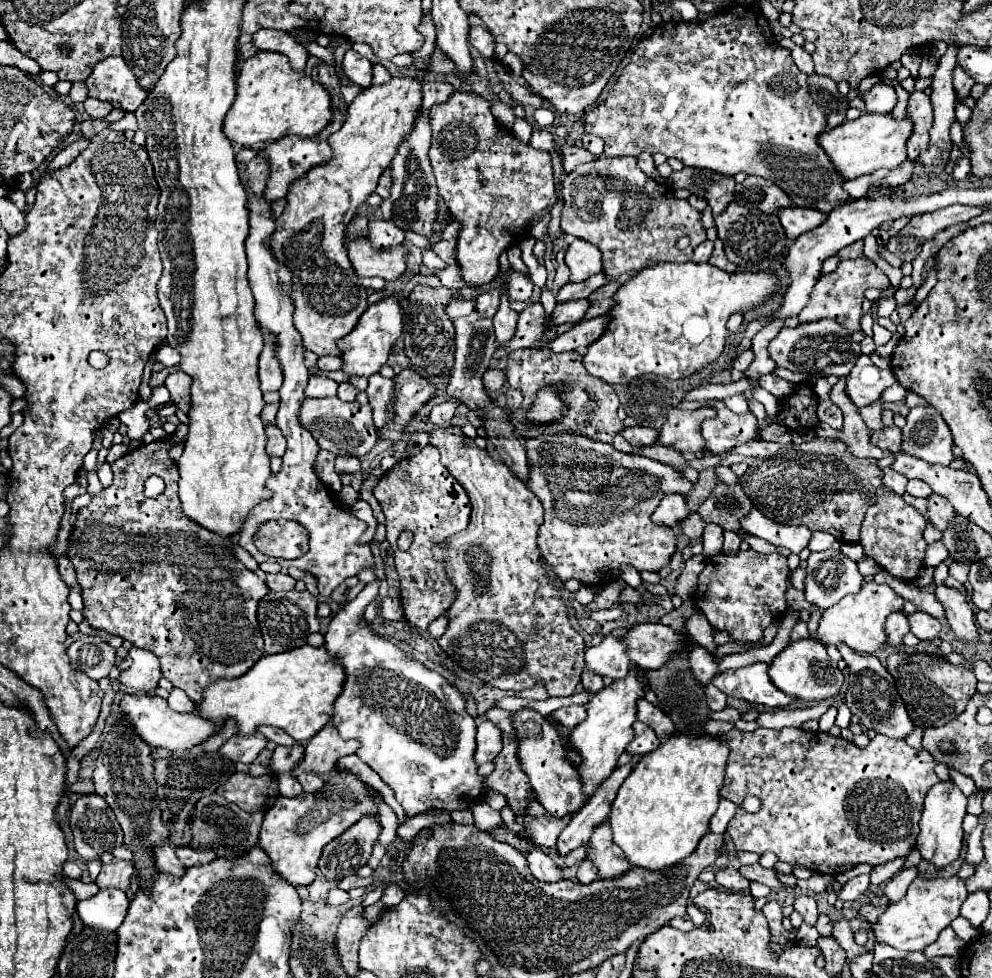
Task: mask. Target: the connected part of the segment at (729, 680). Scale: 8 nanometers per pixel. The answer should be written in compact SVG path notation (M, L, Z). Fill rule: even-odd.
M753 663L749 667L725 671L715 675L711 683L725 695L745 699L749 703L759 703L771 709L781 709L795 701L791 695L783 695L783 691L771 683L767 675L767 663Z

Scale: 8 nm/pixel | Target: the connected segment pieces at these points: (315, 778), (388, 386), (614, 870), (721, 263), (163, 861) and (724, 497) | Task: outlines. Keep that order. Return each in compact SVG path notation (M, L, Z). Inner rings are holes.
M303 773L297 777L299 783L303 785L303 791L305 793L315 793L317 789L323 787L323 779L319 775L311 775L311 773Z
M379 373L369 377L367 395L369 395L369 403L373 407L373 421L375 421L377 431L379 431L379 427L385 427L391 421L393 401L395 401L393 389L395 389L395 385L391 379L381 377Z
M605 819L599 827L595 827L589 843L587 843L587 857L597 867L597 879L611 879L623 875L623 871L629 871L631 865L627 863L627 857L619 847L615 847L615 841L611 839L611 825Z
M719 239L715 241L715 249L713 249L713 255L711 255L709 263L715 265L715 267L719 267L719 269L723 269L723 271L729 271L729 273L737 271L737 267L727 259L727 255L723 251L723 243L719 243Z
M163 843L161 847L155 849L155 863L157 863L161 873L183 875L183 871L187 871L187 867L183 863L179 863L179 859L177 859L177 855L169 843Z
M719 481L719 489L715 487L713 497L707 497L697 513L707 521L707 523L715 523L719 527L723 527L725 531L735 531L735 533L743 533L743 529L739 527L739 519L743 519L743 515L747 515L747 511L751 511L753 503L751 499L747 499L743 487L739 483L727 485L723 481Z

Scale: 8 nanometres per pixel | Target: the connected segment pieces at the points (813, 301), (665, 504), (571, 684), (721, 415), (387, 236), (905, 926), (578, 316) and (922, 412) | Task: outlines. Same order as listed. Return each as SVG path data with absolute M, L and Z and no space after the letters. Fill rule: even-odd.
M867 257L841 261L841 265L833 273L821 275L817 279L817 283L815 283L815 287L811 291L809 303L799 313L799 321L801 323L811 323L811 321L819 321L823 317L831 317L837 323L841 323L843 327L847 327L851 333L855 333L855 331L861 329L859 319L861 319L861 303L863 303L865 290L868 288L884 289L889 285L888 277Z
M669 493L661 499L659 507L651 515L653 523L659 523L663 527L677 527L683 517L687 517L687 507L685 507L685 497L677 493Z
M435 427L431 431L431 445L439 449L441 463L461 483L471 501L469 527L435 547L435 559L443 559L445 571L457 591L455 603L445 613L449 623L437 641L439 647L489 687L523 691L535 683L545 683L551 697L573 695L581 681L585 643L567 619L567 607L559 585L545 573L541 563L537 531L543 523L543 507L539 499L503 461L495 461L485 449L475 447L473 439L465 437L459 427Z
M721 401L713 403L713 409L717 409L717 417L703 423L703 439L707 441L707 449L713 455L721 455L737 445L755 441L755 429L757 419L751 413L737 415L729 411Z
M371 221L369 223L369 241L373 247L377 249L385 249L385 247L393 247L405 241L405 231L399 229L395 223L391 221Z
M917 877L909 885L907 895L901 901L891 903L873 923L875 939L879 943L887 943L901 951L923 951L959 915L959 907L963 899L967 899L967 889L965 889L965 881L959 877L951 877L951 879L935 877L927 881L923 877Z
M579 299L579 301L567 301L567 303L557 303L555 307L555 313L553 313L553 319L549 323L549 329L545 333L545 337L551 341L557 337L555 333L555 325L559 323L577 323L583 319L583 315L587 313L587 307L591 303L587 303L587 299Z
M915 407L903 427L903 453L919 457L931 465L953 461L953 439L945 419L935 407Z

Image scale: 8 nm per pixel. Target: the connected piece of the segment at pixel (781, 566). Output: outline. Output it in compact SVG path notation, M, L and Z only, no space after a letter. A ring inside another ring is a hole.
M749 549L737 551L735 555L715 555L707 559L699 575L695 603L715 631L727 631L731 641L755 645L765 629L787 611L787 577L787 557L779 553L761 555Z

